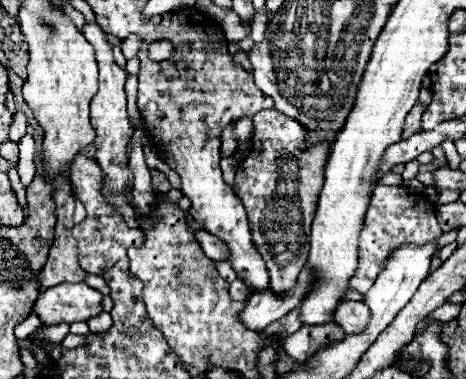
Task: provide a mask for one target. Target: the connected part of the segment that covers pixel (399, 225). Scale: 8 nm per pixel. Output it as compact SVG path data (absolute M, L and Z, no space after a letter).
M378 184L374 188L364 228L360 232L358 246L358 268L350 280L350 288L358 292L368 292L372 288L376 276L384 268L384 260L388 260L392 248L400 244L428 244L428 240L436 240L442 236L440 224L436 220L436 210L430 204L430 212L426 208L426 200L420 194L408 192L404 186L384 186Z

